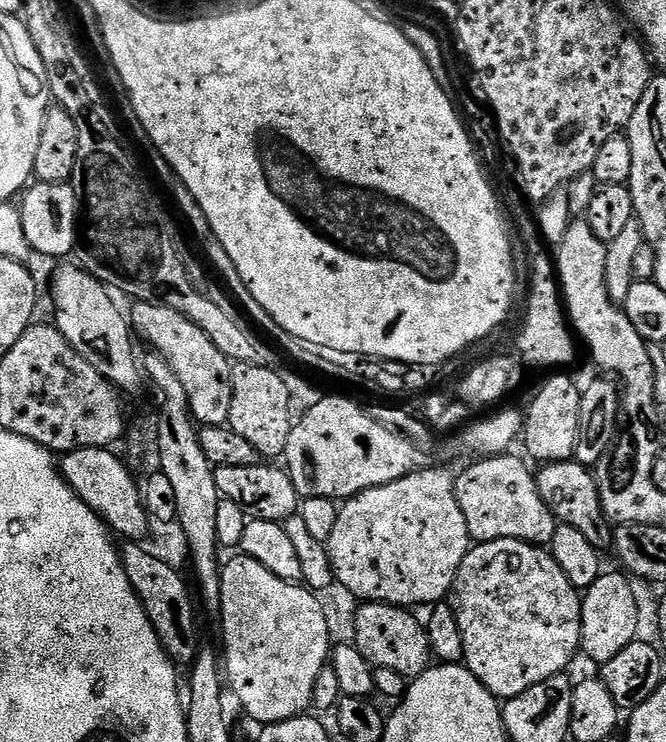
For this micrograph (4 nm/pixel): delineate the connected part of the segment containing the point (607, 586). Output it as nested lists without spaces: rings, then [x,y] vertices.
[[[617,572],[609,576],[608,573],[600,575],[582,596],[580,647],[583,655],[588,655],[596,666],[603,666],[614,658],[614,654],[626,650],[626,646],[630,646],[639,633],[636,631],[640,628],[640,608],[636,605],[636,596],[628,585],[629,577]]]

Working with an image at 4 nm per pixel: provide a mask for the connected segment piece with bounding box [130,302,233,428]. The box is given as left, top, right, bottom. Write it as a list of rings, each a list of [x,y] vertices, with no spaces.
[[[133,303],[130,311],[130,324],[137,337],[145,336],[153,344],[155,351],[178,374],[178,380],[188,395],[188,408],[197,425],[205,428],[218,428],[227,425],[232,401],[232,369],[228,356],[206,338],[190,318],[170,310],[165,304]]]

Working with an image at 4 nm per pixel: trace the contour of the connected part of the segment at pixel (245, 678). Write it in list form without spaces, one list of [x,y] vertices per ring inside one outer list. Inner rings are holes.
[[[236,554],[232,561],[223,565],[220,573],[220,611],[218,619],[224,627],[224,652],[222,648],[222,668],[226,673],[226,684],[236,695],[236,700],[257,720],[257,725],[277,724],[283,720],[289,720],[295,716],[303,716],[309,711],[312,704],[312,691],[314,690],[314,682],[318,682],[318,674],[330,660],[330,641],[328,639],[328,631],[326,630],[326,614],[322,614],[322,606],[315,591],[309,590],[307,587],[301,586],[299,583],[283,580],[274,574],[270,574],[270,570],[266,570],[266,566],[262,566],[262,562],[258,562],[254,558],[243,554]]]

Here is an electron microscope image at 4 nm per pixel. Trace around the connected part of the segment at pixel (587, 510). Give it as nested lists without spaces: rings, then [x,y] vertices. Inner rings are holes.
[[[563,460],[557,464],[544,464],[541,472],[535,473],[536,485],[540,496],[546,502],[546,506],[560,524],[573,524],[597,550],[609,547],[614,532],[610,527],[608,515],[602,510],[600,501],[600,488],[596,485],[595,475],[585,465],[572,460]]]

